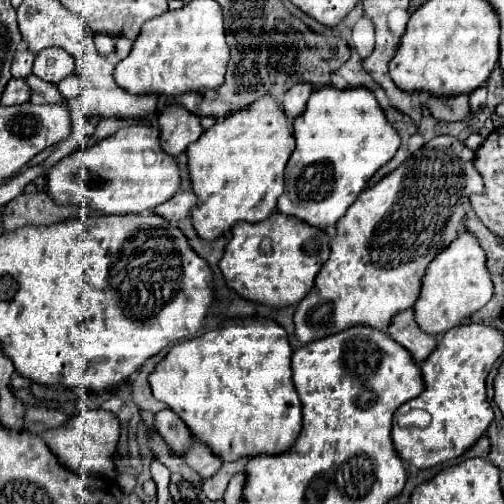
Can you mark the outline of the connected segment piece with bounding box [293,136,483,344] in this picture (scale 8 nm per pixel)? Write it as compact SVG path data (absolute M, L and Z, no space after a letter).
M437 136L405 160L395 172L373 188L363 190L355 204L337 220L337 236L331 242L331 256L317 274L315 288L295 308L295 338L303 344L327 338L353 326L387 330L393 316L415 304L421 292L421 278L429 262L445 250L463 230L465 208L471 194L483 192L483 180L473 166L475 152L453 136Z

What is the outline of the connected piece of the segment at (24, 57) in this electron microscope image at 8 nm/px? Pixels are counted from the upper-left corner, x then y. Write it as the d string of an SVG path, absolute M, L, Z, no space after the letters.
M17 50L15 60L13 60L13 70L11 70L11 72L13 72L13 76L25 78L27 74L31 74L33 60L35 60L35 54L31 54L29 50Z

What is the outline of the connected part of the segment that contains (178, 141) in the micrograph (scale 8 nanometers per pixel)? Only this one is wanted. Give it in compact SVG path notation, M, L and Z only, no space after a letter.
M167 106L157 118L157 128L161 134L161 148L169 156L179 156L203 134L199 116L187 112L181 106Z

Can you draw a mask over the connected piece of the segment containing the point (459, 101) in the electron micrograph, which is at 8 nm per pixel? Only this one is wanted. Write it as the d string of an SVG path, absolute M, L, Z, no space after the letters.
M463 94L453 96L453 98L427 96L427 108L437 120L461 122L469 116L469 98Z

